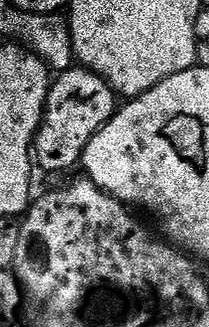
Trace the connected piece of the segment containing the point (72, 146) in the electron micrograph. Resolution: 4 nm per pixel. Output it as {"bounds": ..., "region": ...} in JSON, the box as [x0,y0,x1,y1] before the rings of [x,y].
{"bounds":[33,67,118,173],"region":[[[71,67],[56,78],[49,86],[43,119],[33,139],[35,166],[48,173],[58,173],[75,164],[77,166],[83,158],[86,145],[118,109],[118,97],[112,87],[88,68]]]}

